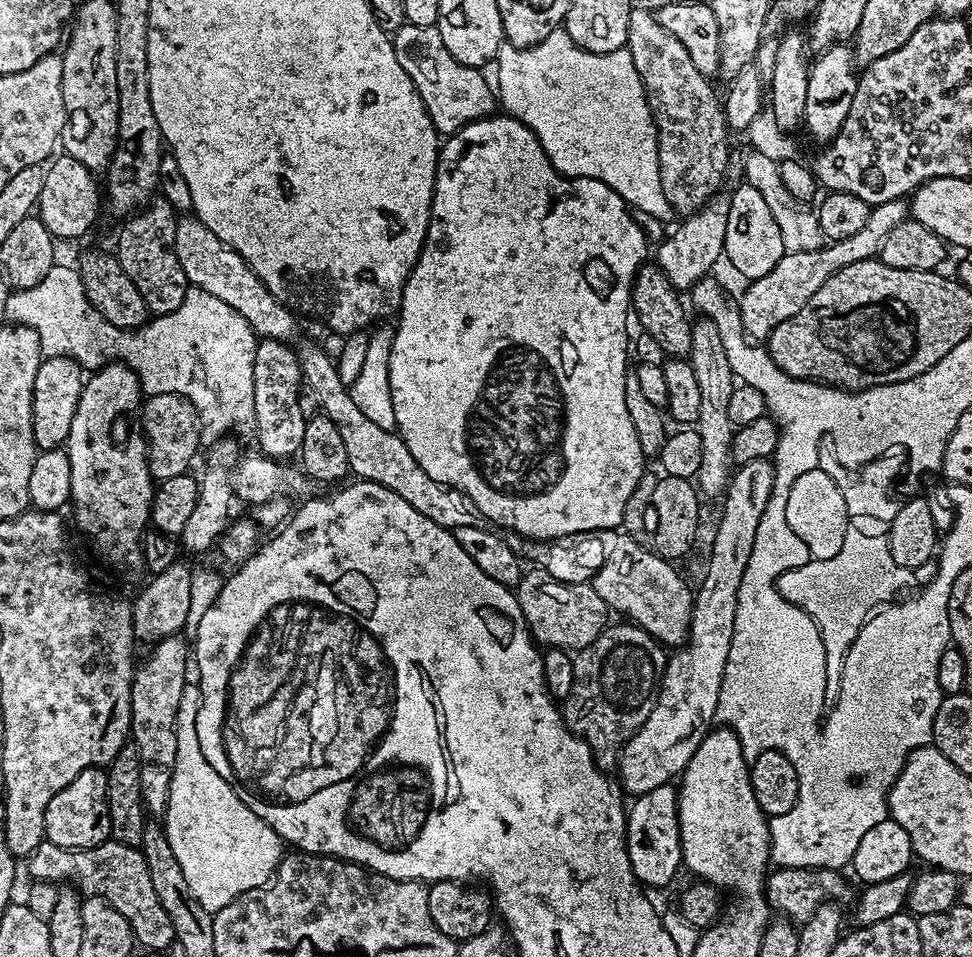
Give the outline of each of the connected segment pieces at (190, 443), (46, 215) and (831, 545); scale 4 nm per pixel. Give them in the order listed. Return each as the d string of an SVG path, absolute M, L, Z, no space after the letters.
M178 394L149 395L143 401L144 433L148 450L148 469L152 472L153 481L166 478L178 478L192 467L192 459L200 448L200 431L202 425L195 406L185 396Z
M67 154L57 155L44 168L38 215L46 230L50 230L57 241L76 240L91 230L92 223L100 212L100 200L102 204L102 188L101 185L100 188L96 185L96 180L94 173L82 166L82 162Z
M812 463L812 467L804 469L793 478L789 495L785 497L783 518L792 534L802 540L802 547L808 552L824 557L842 554L842 530L848 527L846 501L842 498L842 480L828 478L828 472Z

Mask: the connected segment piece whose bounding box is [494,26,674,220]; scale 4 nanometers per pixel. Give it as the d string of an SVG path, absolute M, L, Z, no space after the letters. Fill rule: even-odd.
M561 26L546 34L540 44L529 48L516 48L507 42L501 44L495 68L494 88L498 93L499 107L536 135L554 170L563 176L606 182L606 186L610 186L610 190L614 190L614 194L621 196L624 203L637 213L645 212L656 220L673 219L670 202L666 202L666 194L662 194L656 123L627 46L606 54L594 54L576 45Z

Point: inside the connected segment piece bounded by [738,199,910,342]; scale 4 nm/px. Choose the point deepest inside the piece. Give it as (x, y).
(779, 295)

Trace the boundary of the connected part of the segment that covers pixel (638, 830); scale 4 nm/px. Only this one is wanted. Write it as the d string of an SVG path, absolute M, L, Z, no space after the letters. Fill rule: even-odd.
M663 784L654 786L654 790L646 790L646 794L631 801L627 814L628 853L636 879L649 889L666 887L675 878L676 871L681 871L684 863L678 822L677 789L672 784Z

